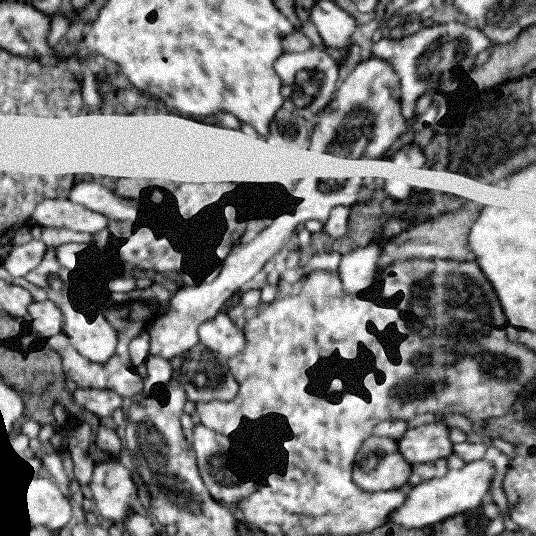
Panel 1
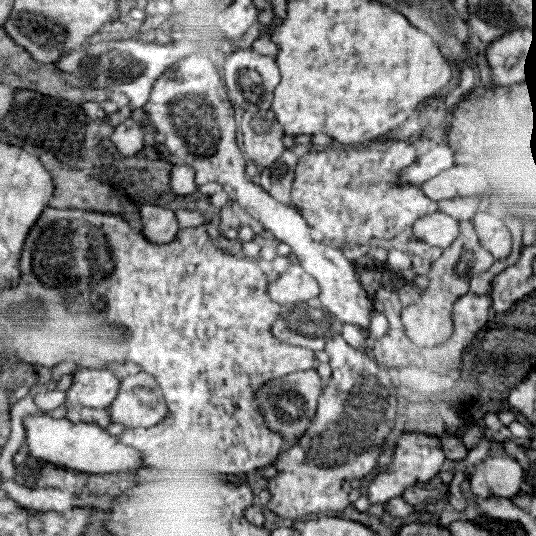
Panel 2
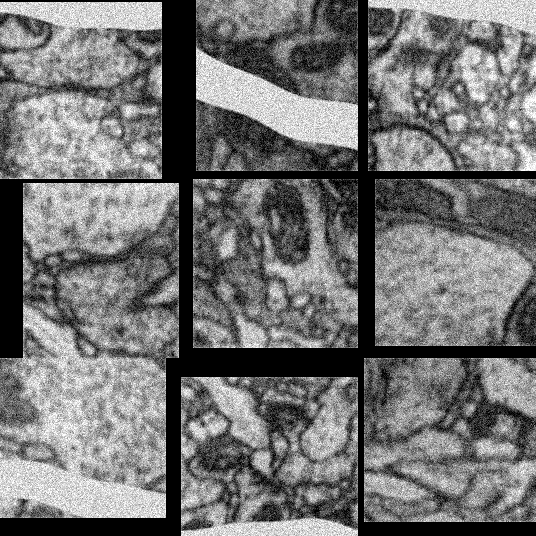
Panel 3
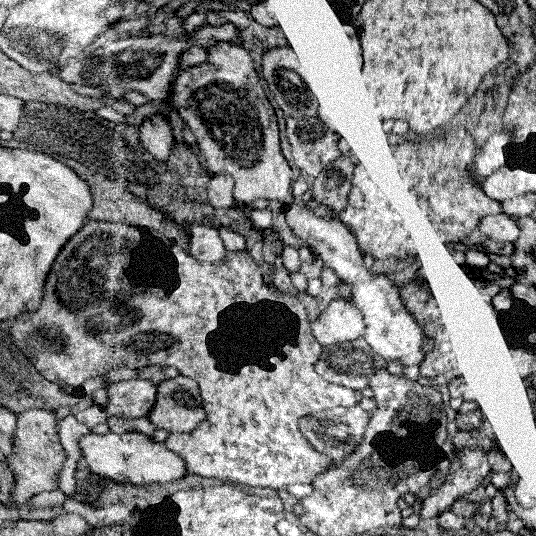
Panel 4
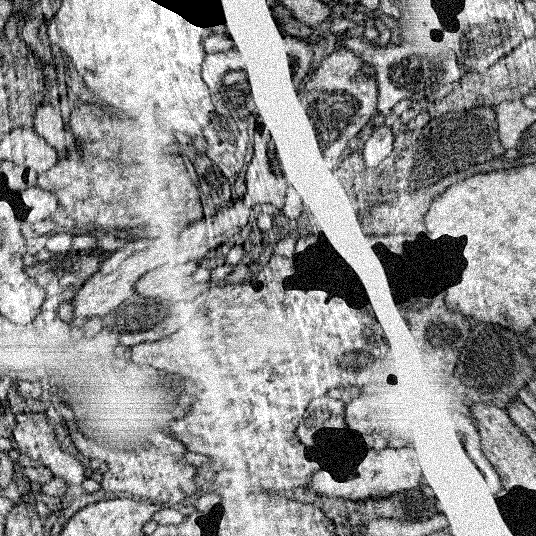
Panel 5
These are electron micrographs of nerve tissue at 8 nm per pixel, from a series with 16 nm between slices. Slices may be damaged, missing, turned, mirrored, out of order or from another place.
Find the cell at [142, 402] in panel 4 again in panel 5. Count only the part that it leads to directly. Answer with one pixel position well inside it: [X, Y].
[367, 415]

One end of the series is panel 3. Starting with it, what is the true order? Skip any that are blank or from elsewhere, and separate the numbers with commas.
3, 1, 2, 5, 4

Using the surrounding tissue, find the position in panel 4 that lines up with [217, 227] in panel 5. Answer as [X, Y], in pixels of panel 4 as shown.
[321, 231]

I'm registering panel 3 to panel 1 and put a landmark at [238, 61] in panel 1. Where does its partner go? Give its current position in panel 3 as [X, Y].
[57, 203]

